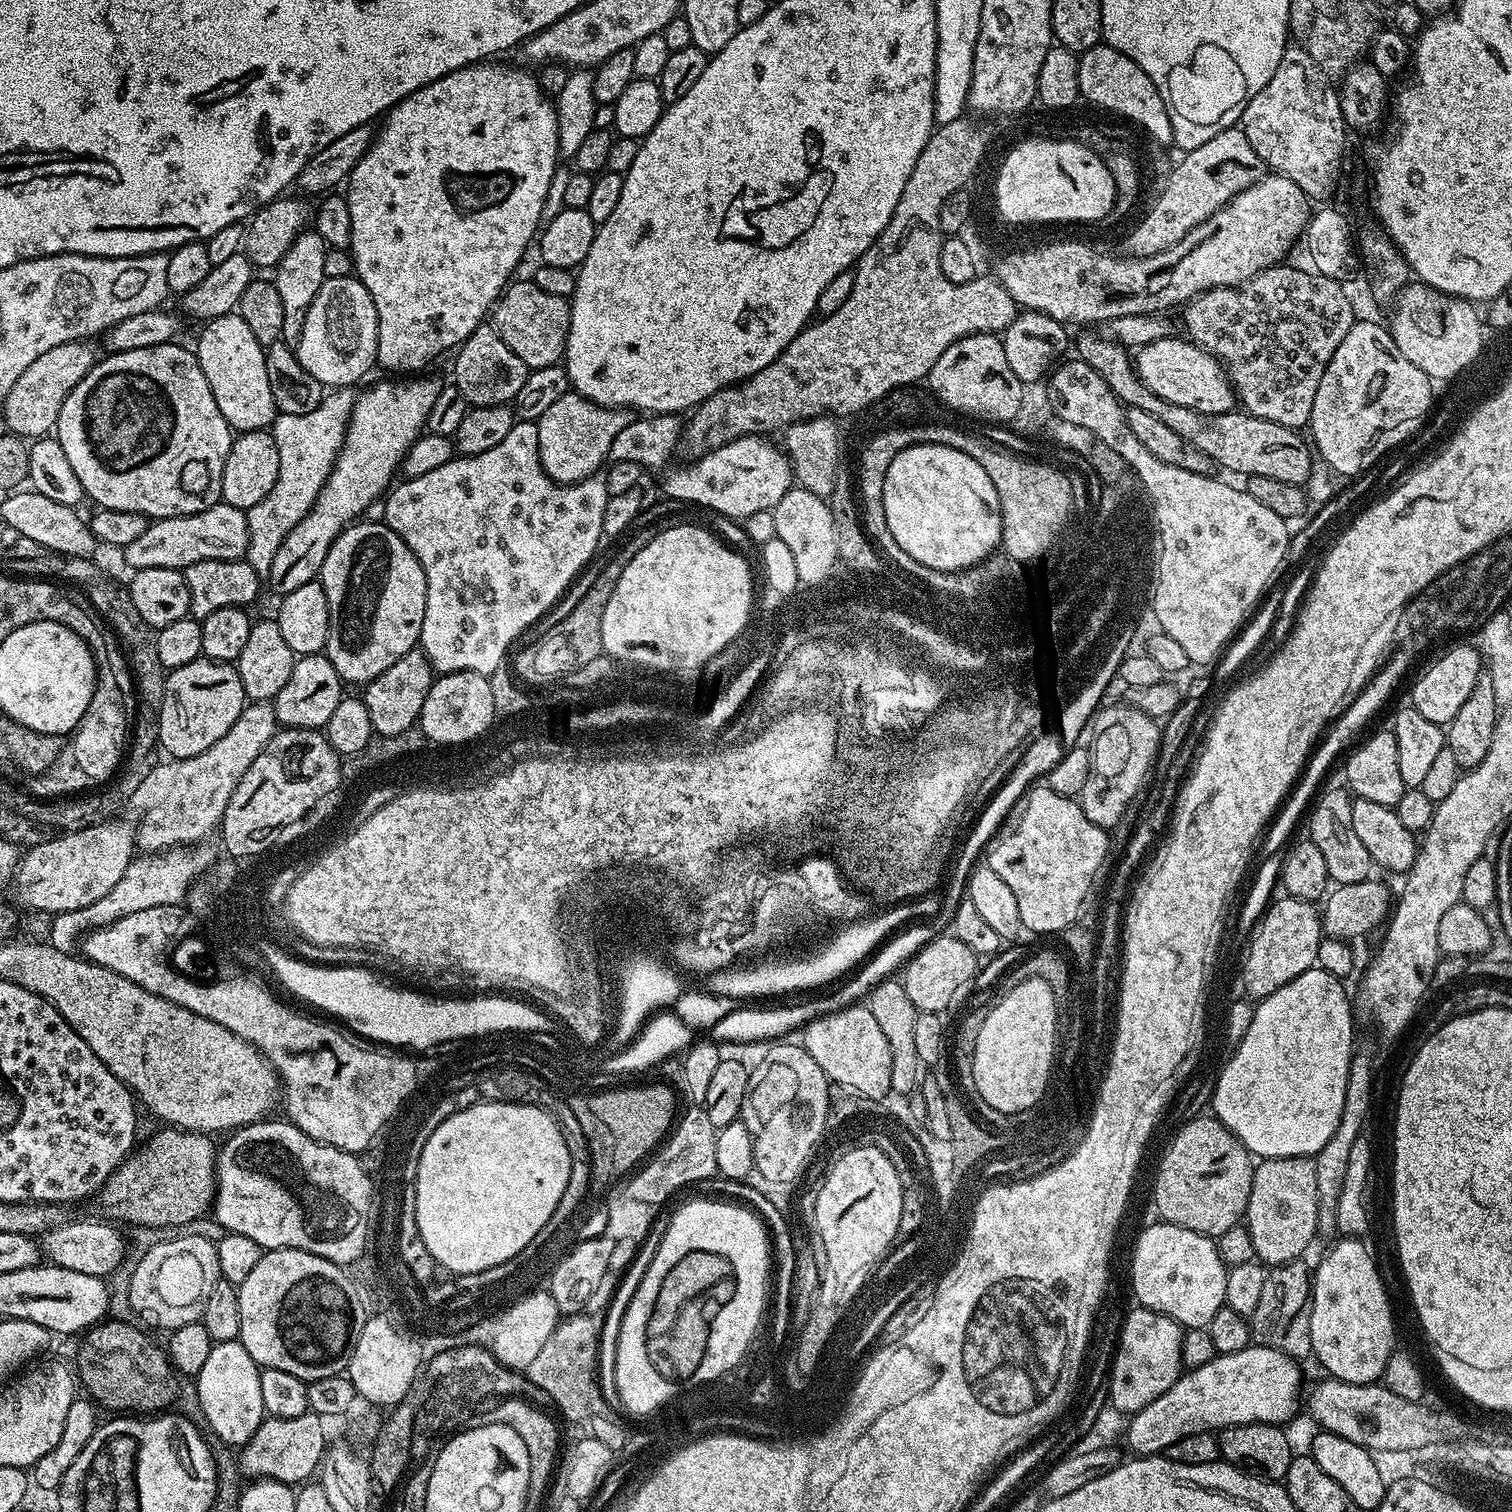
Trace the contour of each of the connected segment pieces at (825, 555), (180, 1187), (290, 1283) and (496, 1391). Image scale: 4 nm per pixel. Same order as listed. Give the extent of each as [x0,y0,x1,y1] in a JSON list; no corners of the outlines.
[[772,486,839,584],[98,1126,218,1228],[238,1248,366,1382],[411,1346,545,1467]]

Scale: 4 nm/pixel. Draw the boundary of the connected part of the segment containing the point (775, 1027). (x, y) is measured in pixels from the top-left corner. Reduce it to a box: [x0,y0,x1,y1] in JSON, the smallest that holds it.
[710,919,942,1046]

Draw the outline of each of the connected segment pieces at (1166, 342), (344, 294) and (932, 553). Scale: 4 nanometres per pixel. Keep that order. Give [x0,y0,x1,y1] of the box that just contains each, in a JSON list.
[[1134,334,1237,414],[294,275,378,389],[882,444,1003,572]]

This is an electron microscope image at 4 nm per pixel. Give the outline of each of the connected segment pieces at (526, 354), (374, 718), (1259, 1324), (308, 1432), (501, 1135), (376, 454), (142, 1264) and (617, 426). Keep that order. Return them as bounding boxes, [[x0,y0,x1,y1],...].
[[494,279,572,370],[362,647,434,736],[1248,1259,1312,1362],[239,1410,326,1486],[417,1102,572,1276],[266,378,442,597],[128,1236,220,1330],[536,390,633,484]]

